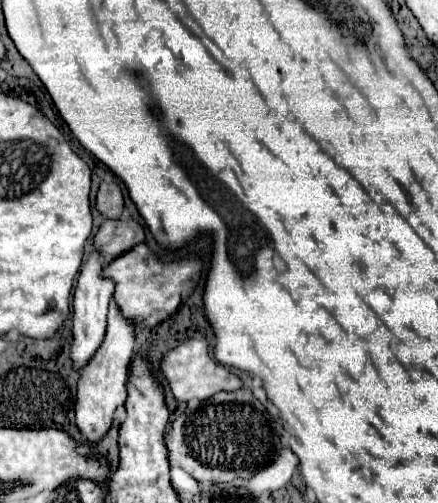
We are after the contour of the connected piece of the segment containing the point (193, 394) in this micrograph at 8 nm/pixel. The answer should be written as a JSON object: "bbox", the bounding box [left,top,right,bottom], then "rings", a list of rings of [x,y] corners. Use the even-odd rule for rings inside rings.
{"bbox":[160,338,242,402],"rings":[[[192,338],[188,342],[180,344],[178,348],[170,350],[164,356],[160,368],[162,368],[166,380],[172,388],[174,398],[184,400],[184,402],[190,402],[190,400],[200,400],[202,402],[202,400],[210,398],[216,392],[222,392],[222,390],[230,392],[230,390],[242,388],[242,378],[214,360],[214,356],[210,354],[206,338]]]}

